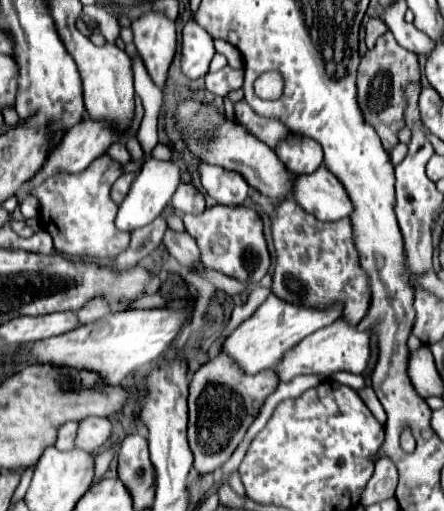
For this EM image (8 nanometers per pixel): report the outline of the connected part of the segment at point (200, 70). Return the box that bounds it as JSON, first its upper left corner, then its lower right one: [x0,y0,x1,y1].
[182,20,216,80]

